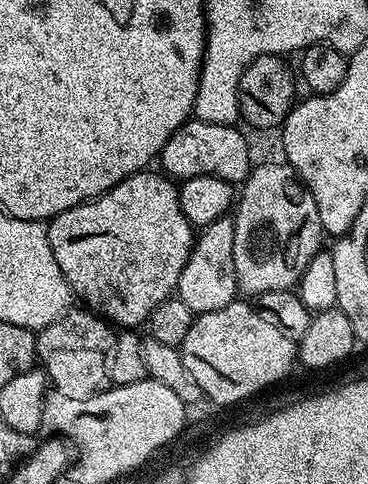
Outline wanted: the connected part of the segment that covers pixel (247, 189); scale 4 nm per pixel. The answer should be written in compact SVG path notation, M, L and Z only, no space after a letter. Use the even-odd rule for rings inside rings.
M287 163L282 165L262 165L261 167L253 167L252 172L242 184L242 190L239 192L238 202L234 207L234 218L232 224L234 225L234 273L236 274L236 285L241 292L249 291L252 297L258 297L262 293L266 293L270 289L282 289L287 291L295 288L303 277L304 271L310 265L310 261L322 250L320 244L320 235L322 236L322 228L320 225L320 218L318 217L318 205L314 205L314 197L308 192L308 188L300 182L296 171L293 167L289 167Z

